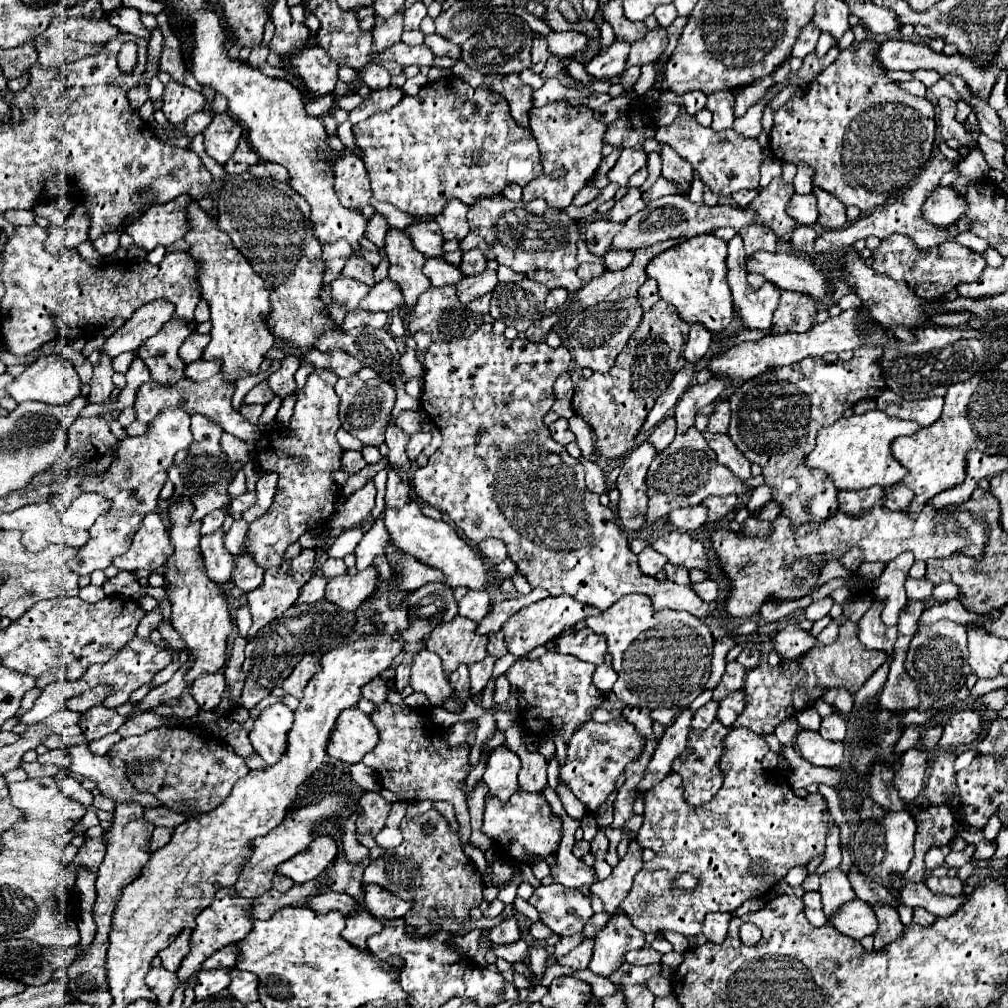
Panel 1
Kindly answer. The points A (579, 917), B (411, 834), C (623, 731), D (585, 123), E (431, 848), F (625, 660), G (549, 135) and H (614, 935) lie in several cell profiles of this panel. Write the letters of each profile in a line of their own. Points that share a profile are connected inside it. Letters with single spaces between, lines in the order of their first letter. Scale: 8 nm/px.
A
B E
C
D G
F
H

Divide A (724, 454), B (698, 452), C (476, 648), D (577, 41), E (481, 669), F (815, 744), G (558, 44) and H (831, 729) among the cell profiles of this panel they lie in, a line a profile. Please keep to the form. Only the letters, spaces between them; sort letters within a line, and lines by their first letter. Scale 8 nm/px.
A
B
C
D G
E
F
H

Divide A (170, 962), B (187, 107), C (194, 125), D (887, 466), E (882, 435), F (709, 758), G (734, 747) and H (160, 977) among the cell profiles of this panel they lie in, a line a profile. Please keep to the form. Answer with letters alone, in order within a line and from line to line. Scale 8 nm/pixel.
A
B
C
D E
F
G
H

